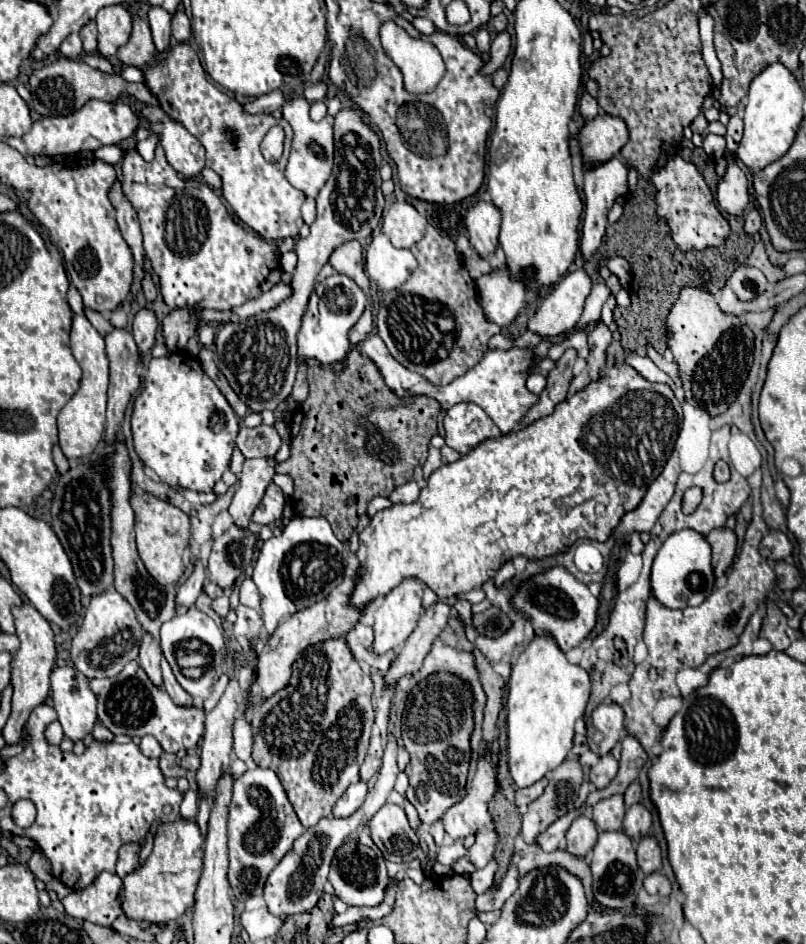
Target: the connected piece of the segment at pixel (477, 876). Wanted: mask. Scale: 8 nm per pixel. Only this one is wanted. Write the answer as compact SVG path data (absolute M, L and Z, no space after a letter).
M490 859L488 865L484 869L478 869L470 875L470 883L472 883L472 889L476 893L484 893L492 883L494 883L494 875L498 871L498 861L496 859Z

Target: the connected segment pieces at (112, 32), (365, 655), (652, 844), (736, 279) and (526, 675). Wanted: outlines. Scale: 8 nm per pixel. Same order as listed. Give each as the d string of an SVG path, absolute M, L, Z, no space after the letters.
M122 5L102 7L96 15L98 51L104 57L114 57L116 51L128 43L132 33L132 13Z
M356 623L352 627L352 631L346 633L344 639L346 639L346 645L348 645L348 649L352 651L352 655L354 655L354 659L358 663L372 663L372 661L376 661L376 659L372 659L372 655L368 651L370 645L372 645L372 629L370 627L366 627L362 623Z
M644 837L638 843L638 867L644 875L650 875L658 869L662 869L662 857L660 857L660 847L654 837Z
M742 265L732 273L732 277L728 279L728 285L732 287L732 291L742 301L748 301L748 299L754 299L756 295L764 293L766 287L768 287L768 281L766 281L766 277L760 269Z
M534 635L512 665L508 687L510 773L518 787L528 787L568 757L574 741L574 723L584 715L592 681L588 671L566 659L552 635Z

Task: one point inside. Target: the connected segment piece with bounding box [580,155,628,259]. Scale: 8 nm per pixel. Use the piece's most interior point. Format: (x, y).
(603, 183)

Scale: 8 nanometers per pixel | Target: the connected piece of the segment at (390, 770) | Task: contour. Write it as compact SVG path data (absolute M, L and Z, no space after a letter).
M390 733L390 741L386 743L384 749L384 759L382 759L382 769L378 775L376 785L370 789L364 805L354 811L350 817L324 817L320 819L314 827L306 829L306 833L302 833L296 841L294 847L282 857L282 861L276 865L276 869L272 871L272 875L268 877L268 883L264 887L264 899L268 903L268 909L278 915L294 915L294 913L302 913L312 909L318 899L324 893L324 883L328 881L328 871L330 871L330 863L336 855L336 851L344 845L344 843L356 843L358 835L362 833L364 825L374 817L374 813L386 803L390 791L394 789L394 781L398 775L398 767L396 767L396 739Z

